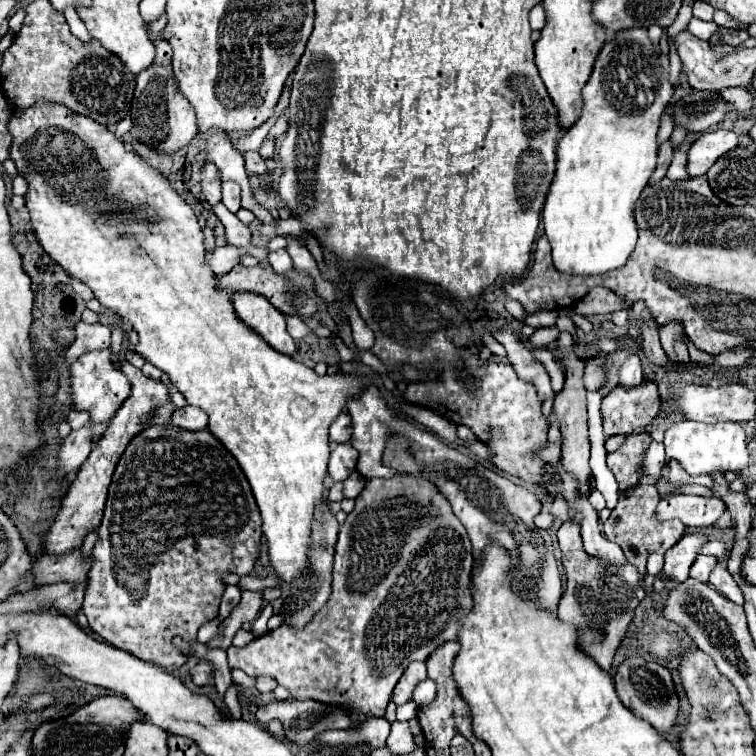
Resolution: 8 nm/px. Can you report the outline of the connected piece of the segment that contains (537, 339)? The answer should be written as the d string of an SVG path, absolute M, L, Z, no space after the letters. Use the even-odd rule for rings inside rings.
M548 327L548 329L536 329L534 335L528 339L528 345L532 347L548 347L554 343L558 337L558 327Z

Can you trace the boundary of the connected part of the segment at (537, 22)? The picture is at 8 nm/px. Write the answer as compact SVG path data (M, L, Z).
M536 5L536 7L530 11L530 25L532 25L532 29L540 31L540 29L544 27L544 23L546 23L546 15L544 15L544 11L542 11L542 5Z

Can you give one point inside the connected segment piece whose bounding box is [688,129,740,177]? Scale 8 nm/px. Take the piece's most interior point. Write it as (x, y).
(707, 148)

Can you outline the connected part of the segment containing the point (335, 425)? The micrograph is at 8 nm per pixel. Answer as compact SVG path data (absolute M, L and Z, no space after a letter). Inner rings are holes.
M338 415L330 425L330 441L332 443L346 443L350 441L350 417Z

